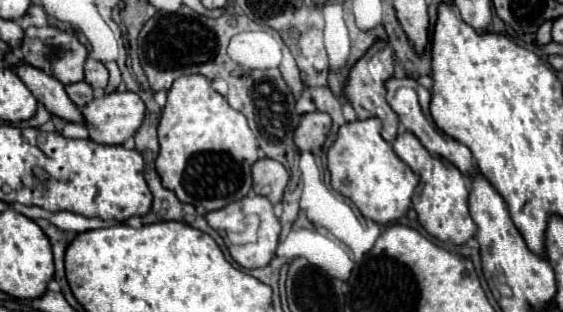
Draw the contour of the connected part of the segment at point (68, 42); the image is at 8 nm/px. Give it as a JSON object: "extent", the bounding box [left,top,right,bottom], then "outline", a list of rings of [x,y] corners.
{"extent":[21,27,87,85],"outline":[[[27,27],[25,29],[25,37],[21,43],[21,55],[25,65],[37,67],[41,71],[45,71],[47,75],[53,75],[55,79],[59,79],[63,85],[71,85],[77,81],[83,81],[83,63],[87,59],[87,49],[83,43],[79,43],[79,39],[75,37],[73,31],[61,31],[57,27]]]}

